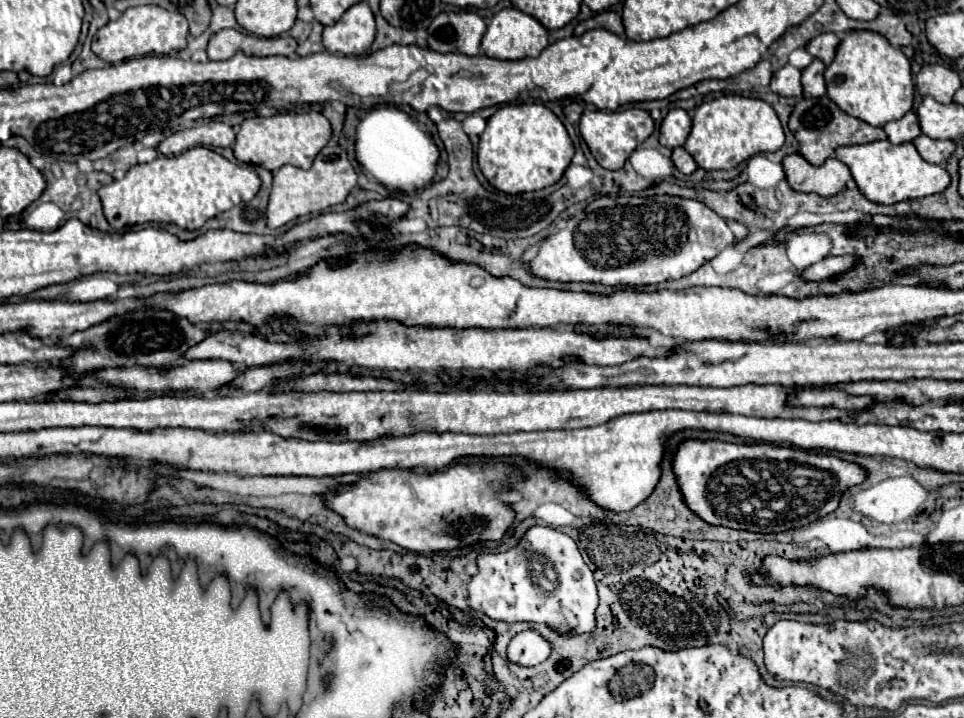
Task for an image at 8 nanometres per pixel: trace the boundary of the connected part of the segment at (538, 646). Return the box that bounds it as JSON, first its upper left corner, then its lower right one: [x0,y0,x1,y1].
[506,630,552,668]

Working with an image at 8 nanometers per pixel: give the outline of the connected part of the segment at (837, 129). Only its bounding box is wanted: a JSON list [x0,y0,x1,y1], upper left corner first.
[788,96,886,164]

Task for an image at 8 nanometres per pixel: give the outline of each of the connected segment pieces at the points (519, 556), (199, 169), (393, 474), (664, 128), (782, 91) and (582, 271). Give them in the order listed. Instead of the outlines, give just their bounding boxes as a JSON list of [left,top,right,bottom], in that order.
[[470,526,598,636],[98,146,260,230],[324,462,524,552],[660,108,692,148],[770,64,802,96],[528,196,736,286]]

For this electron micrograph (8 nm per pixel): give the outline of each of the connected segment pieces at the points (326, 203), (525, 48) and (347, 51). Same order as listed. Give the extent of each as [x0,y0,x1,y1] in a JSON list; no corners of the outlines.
[[268,146,356,228],[482,8,548,60],[322,2,374,56]]

